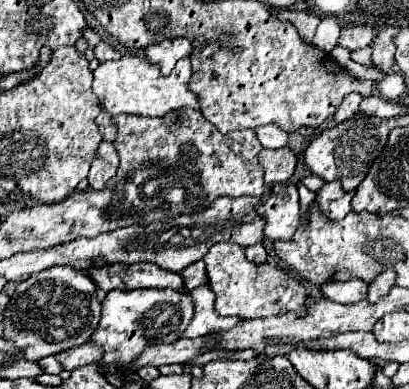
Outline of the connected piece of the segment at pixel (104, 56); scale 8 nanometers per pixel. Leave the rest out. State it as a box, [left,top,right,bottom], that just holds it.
[95,42,121,62]

